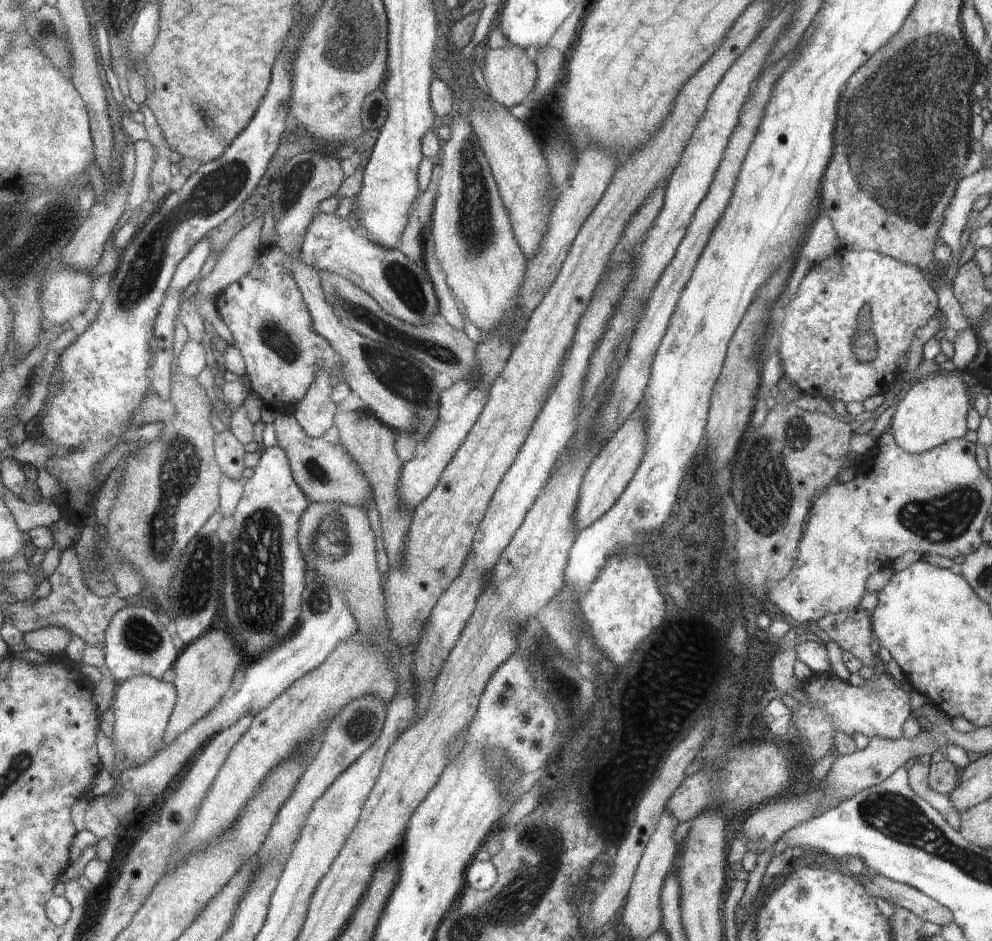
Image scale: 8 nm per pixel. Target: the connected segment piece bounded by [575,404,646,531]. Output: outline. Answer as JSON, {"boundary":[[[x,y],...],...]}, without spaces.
{"boundary":[[[640,406],[631,414],[630,420],[624,423],[602,446],[594,462],[590,464],[582,482],[578,496],[578,506],[575,508],[576,531],[588,528],[595,520],[602,518],[614,504],[626,486],[645,453],[645,432],[643,429],[643,411]]]}

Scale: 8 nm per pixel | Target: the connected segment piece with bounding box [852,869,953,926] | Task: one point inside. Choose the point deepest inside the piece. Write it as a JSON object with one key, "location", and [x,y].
{"location":[879,886]}

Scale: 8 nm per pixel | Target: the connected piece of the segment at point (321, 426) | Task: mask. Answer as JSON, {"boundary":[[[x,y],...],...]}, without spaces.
{"boundary":[[[320,376],[298,402],[295,417],[310,438],[322,439],[324,432],[334,424],[338,404],[330,398],[333,387],[329,383],[329,376]]]}

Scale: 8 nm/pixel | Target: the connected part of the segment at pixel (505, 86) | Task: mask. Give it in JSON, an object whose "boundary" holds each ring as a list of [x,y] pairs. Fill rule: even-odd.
{"boundary":[[[518,45],[502,47],[501,49],[486,50],[486,61],[482,68],[478,68],[481,73],[481,80],[485,86],[486,93],[501,106],[510,108],[524,102],[524,96],[532,92],[536,84],[536,68],[530,64],[526,51]]]}

